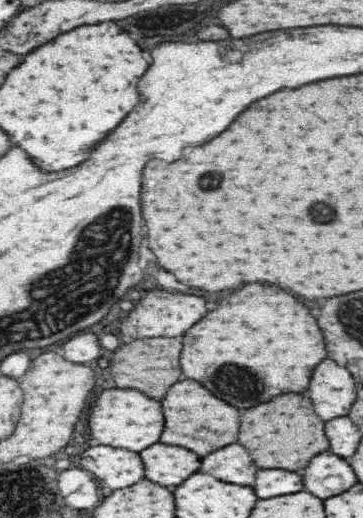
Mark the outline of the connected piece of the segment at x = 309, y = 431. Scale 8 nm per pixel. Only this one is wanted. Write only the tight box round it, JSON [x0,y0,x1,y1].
[239,392,329,470]

